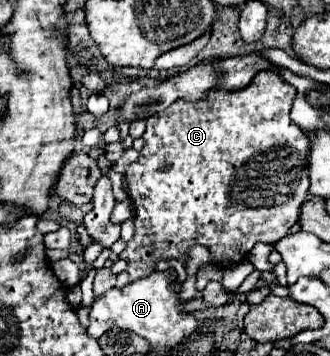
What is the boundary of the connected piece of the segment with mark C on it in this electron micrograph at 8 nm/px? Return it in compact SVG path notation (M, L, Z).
M261 70L261 72L255 74L251 84L241 88L241 90L235 90L235 92L215 90L215 96L207 96L205 100L197 100L197 102L175 100L163 112L157 112L157 114L147 118L147 128L145 128L145 134L141 136L145 140L145 146L139 152L139 158L133 164L129 164L127 172L125 172L125 180L127 180L127 188L129 188L129 198L135 204L135 236L127 242L127 248L121 252L121 258L125 258L129 262L127 272L129 272L131 280L149 276L155 270L155 262L159 262L159 260L169 260L169 258L183 260L185 252L193 244L207 246L211 250L211 256L213 256L211 264L223 266L223 262L233 262L235 264L235 262L245 260L245 256L249 254L253 244L257 244L257 242L275 244L277 240L281 240L287 234L287 230L299 218L301 204L309 196L309 172L307 172L309 164L307 164L307 158L309 158L311 138L297 124L293 124L291 118L289 118L289 110L291 110L293 100L295 100L295 88L291 84L287 84L275 70Z

